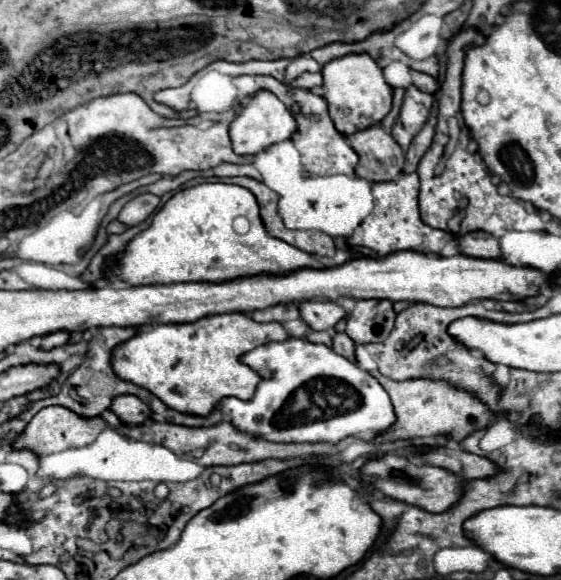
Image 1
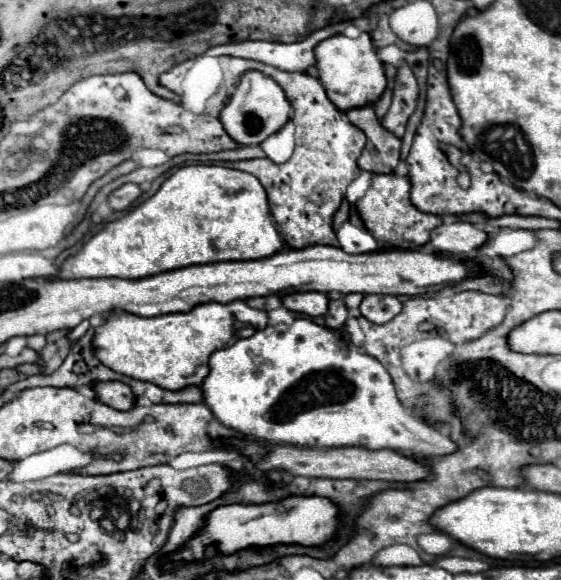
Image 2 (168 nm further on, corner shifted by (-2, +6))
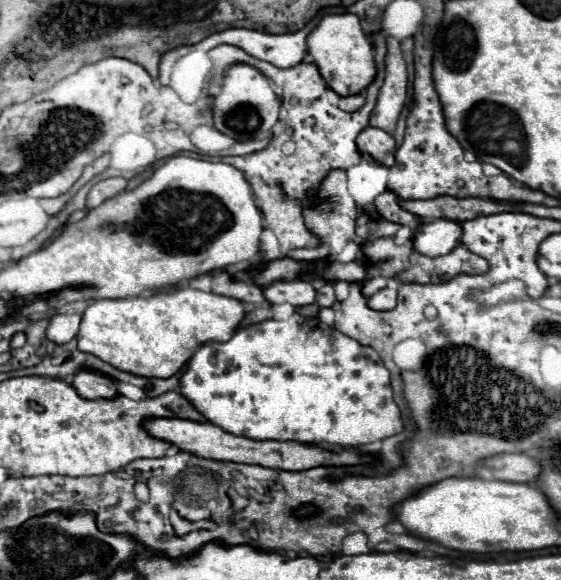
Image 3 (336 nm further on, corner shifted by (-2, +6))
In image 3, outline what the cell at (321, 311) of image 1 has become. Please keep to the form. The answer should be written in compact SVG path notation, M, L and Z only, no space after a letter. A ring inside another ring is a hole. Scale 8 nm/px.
M291 280L291 282L275 282L263 288L265 298L271 304L291 304L291 306L309 306L315 302L315 288L305 280Z

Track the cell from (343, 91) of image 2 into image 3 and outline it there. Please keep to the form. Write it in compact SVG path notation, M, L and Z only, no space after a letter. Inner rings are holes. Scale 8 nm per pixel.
M339 14L325 16L321 24L307 36L309 54L319 68L327 86L339 96L355 96L367 90L367 86L375 80L377 66L373 58L373 46L361 30L361 22L355 14Z

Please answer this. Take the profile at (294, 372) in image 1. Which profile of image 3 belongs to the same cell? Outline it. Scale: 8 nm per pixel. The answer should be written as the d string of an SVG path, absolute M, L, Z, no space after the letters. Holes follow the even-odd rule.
M293 314L289 320L265 320L259 324L251 324L245 326L241 330L237 330L237 334L229 340L229 342L211 342L201 346L195 356L191 358L191 362L187 364L185 374L181 376L181 394L193 404L193 408L197 408L211 424L231 432L231 434L239 434L239 436L247 436L253 440L295 440L295 442L303 442L303 444L337 444L337 446L361 446L361 444L371 444L371 442L379 442L385 440L389 436L395 436L399 432L403 432L403 420L401 420L401 412L393 400L393 390L391 390L391 382L389 382L389 370L385 368L381 356L369 348L369 346L361 346L357 344L357 340L345 336L343 332L323 324L319 318L305 318L301 314Z

